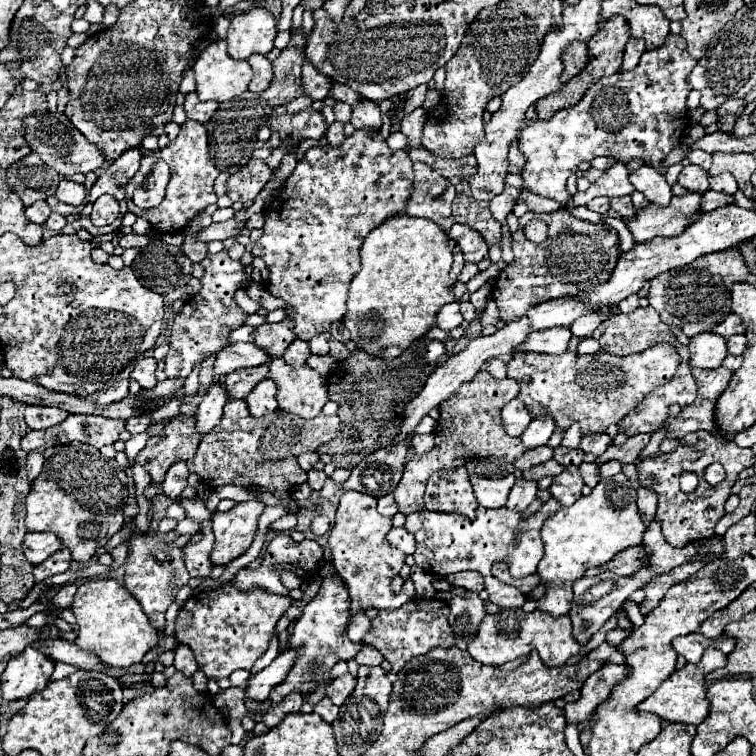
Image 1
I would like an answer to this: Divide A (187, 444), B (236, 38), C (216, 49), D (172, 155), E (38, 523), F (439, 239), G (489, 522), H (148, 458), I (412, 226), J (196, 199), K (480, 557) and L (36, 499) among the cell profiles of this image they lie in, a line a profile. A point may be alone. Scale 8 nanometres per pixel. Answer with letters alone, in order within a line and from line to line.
A H
B
C
D J
E L
F I
G K

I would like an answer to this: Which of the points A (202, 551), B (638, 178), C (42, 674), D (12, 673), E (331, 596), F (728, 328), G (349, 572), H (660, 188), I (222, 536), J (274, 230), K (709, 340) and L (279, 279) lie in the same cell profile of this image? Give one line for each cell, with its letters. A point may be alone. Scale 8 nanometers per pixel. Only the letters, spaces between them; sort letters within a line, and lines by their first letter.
A
B H
C D
E
F
G
I
J L
K

